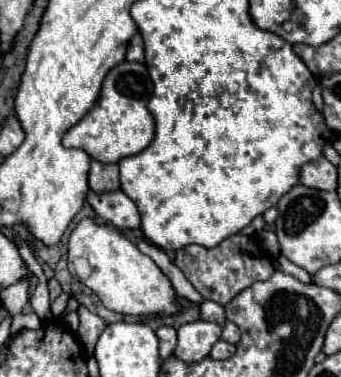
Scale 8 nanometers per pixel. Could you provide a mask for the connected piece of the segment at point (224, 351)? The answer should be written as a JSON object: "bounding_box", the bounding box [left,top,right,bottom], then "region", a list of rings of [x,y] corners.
{"bounding_box":[210,339,236,359],"region":[[[220,339],[220,341],[214,343],[214,347],[212,347],[212,351],[210,351],[210,357],[212,357],[212,359],[228,359],[228,357],[234,355],[234,351],[236,351],[236,345],[226,343],[226,341]]]}

